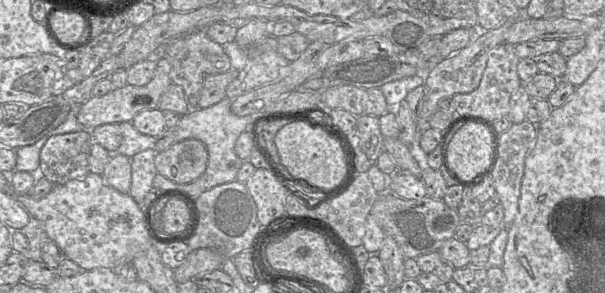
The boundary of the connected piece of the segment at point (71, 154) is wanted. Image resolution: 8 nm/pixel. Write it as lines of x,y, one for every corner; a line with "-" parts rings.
90,130
51,136
40,151
43,177
56,185
86,176
92,143

